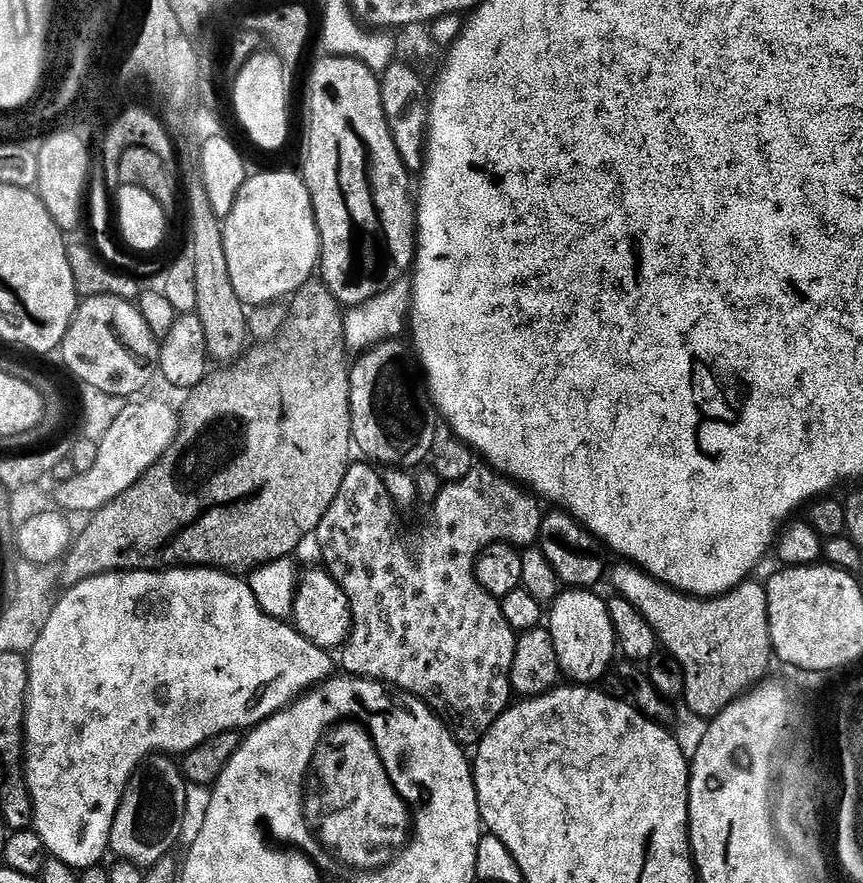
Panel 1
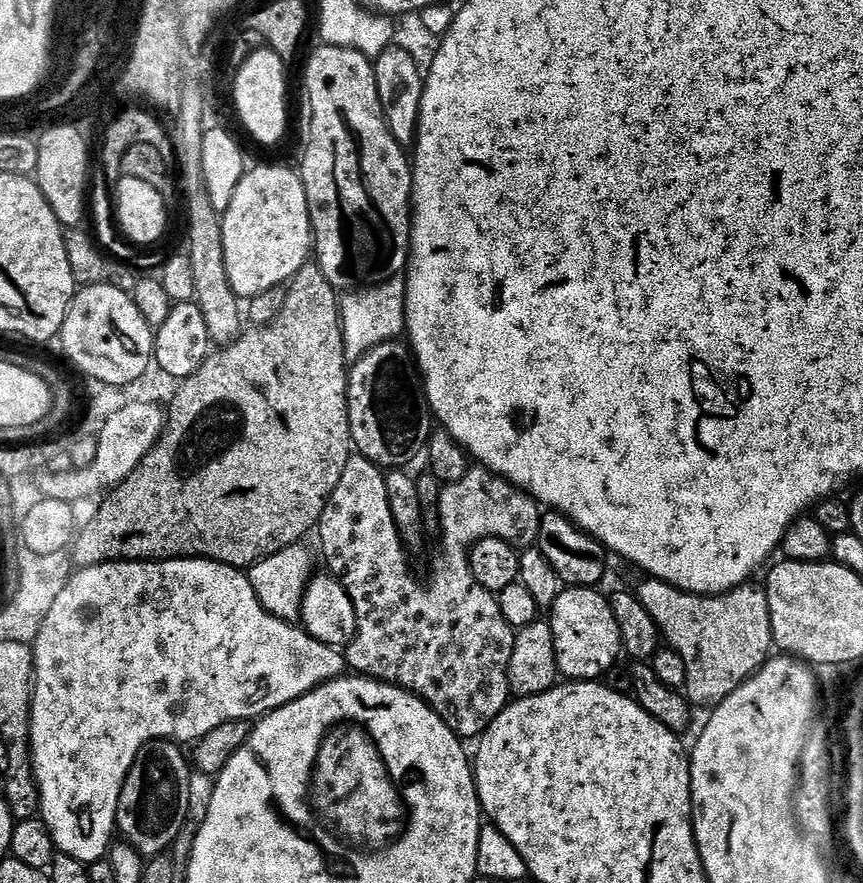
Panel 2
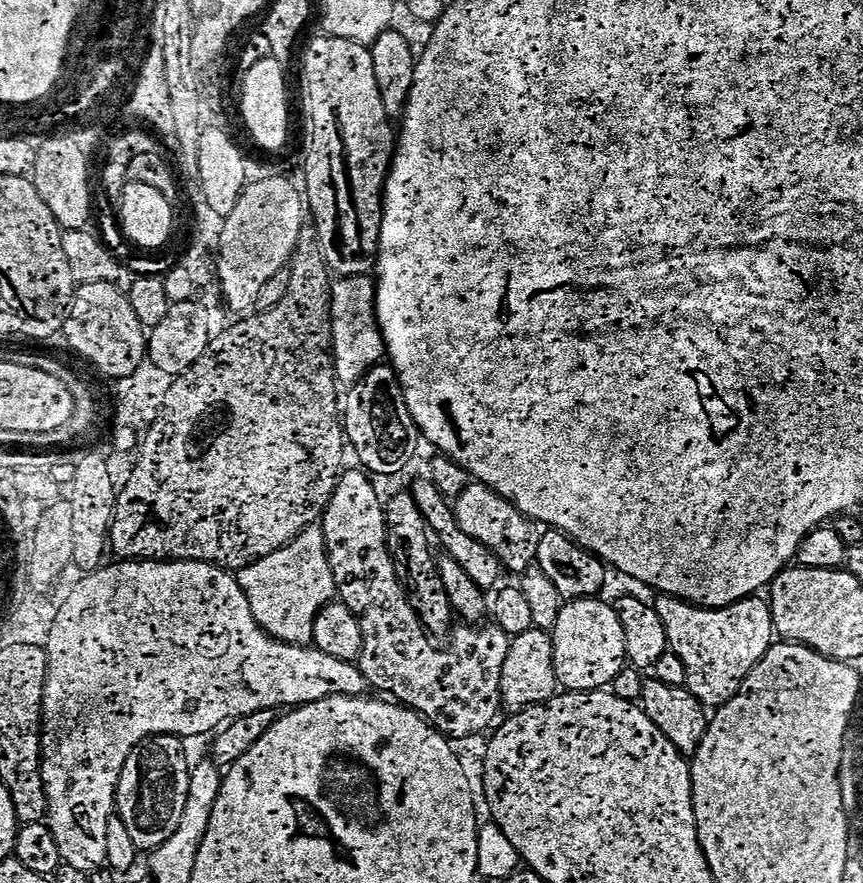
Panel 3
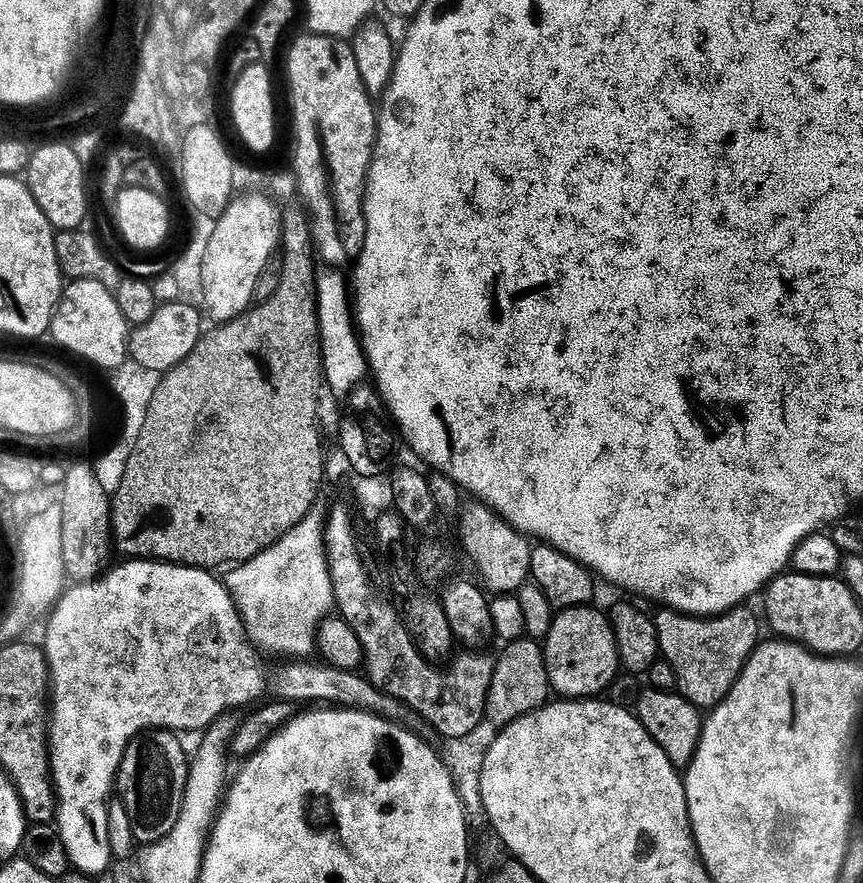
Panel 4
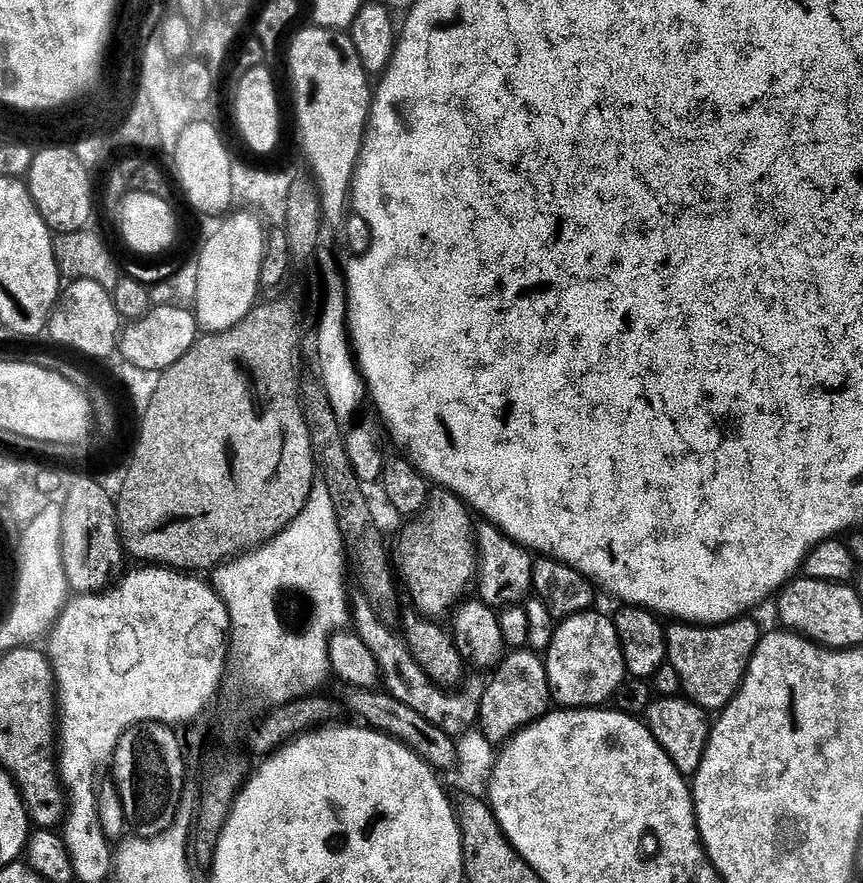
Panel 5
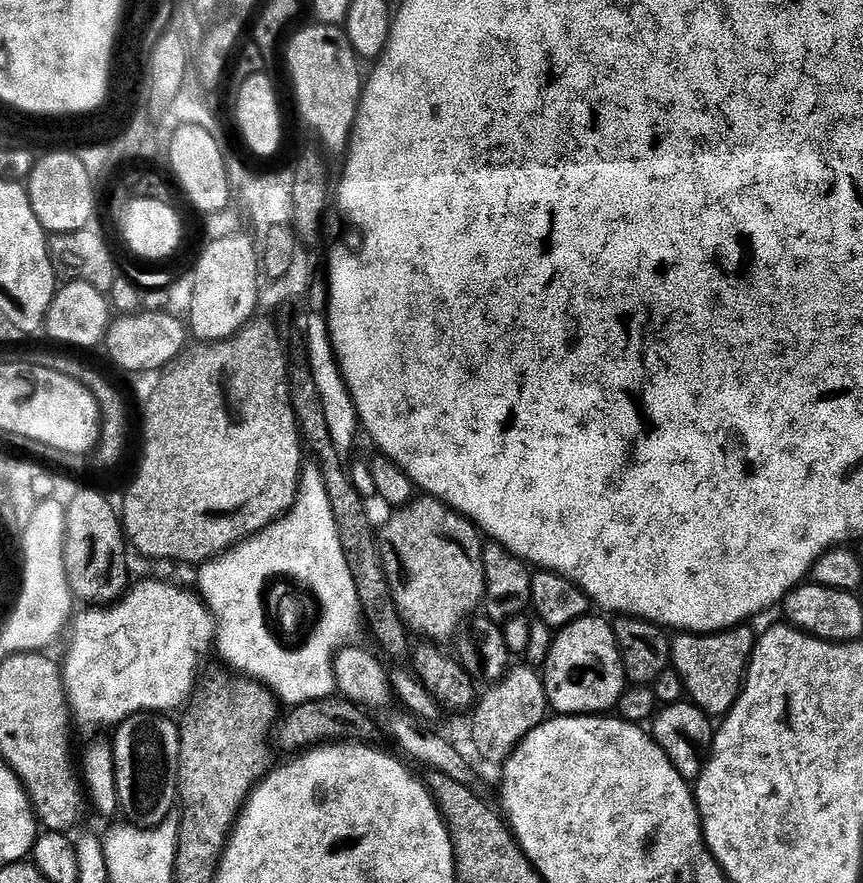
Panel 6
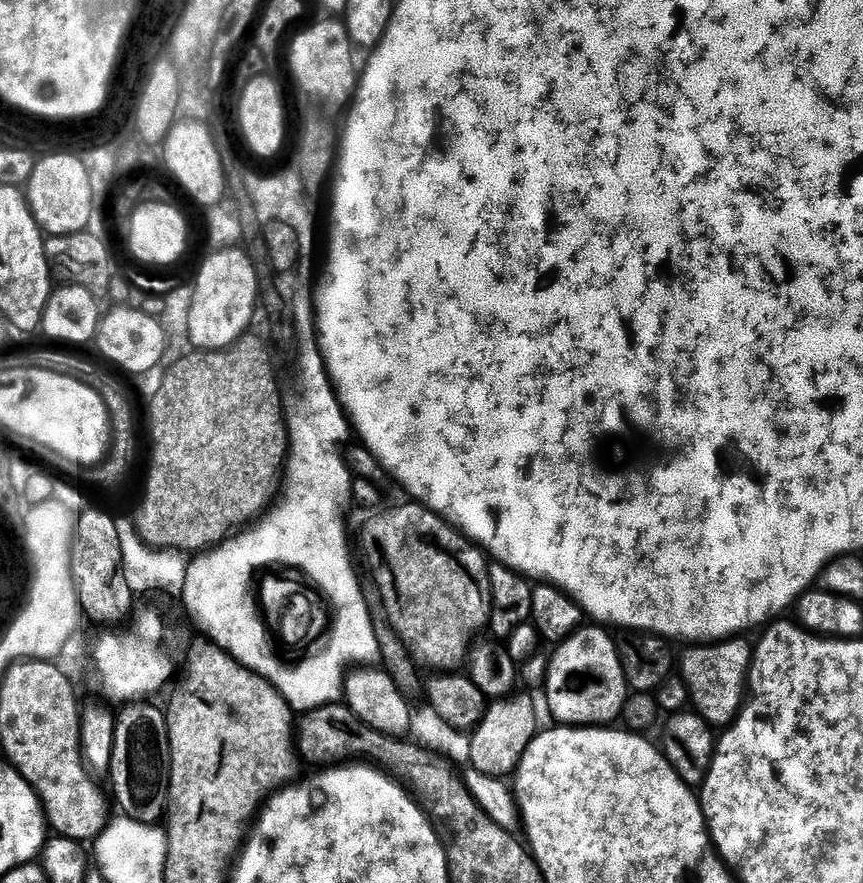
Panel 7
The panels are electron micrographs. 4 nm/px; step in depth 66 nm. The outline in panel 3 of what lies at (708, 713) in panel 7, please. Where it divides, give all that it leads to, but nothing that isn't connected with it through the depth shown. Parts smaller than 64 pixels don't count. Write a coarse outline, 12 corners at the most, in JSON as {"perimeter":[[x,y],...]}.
{"perimeter":[[660,596],[688,692],[715,710],[774,643],[767,599]]}

